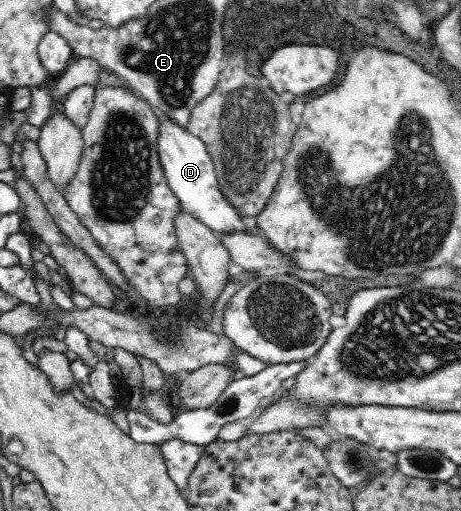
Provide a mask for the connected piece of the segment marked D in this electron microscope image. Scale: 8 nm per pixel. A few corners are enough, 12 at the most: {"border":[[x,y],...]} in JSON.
{"border":[[165,118],[160,164],[182,209],[214,234],[256,231],[221,192],[204,141]]}

